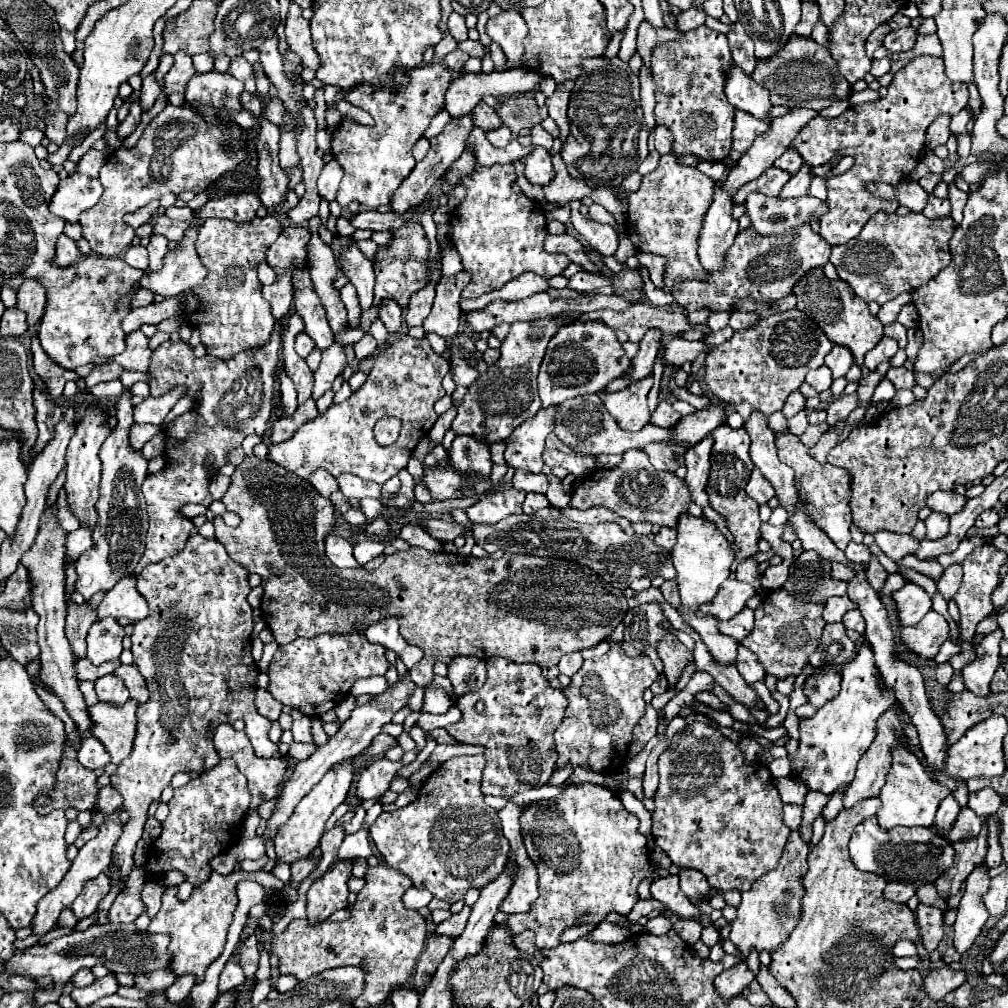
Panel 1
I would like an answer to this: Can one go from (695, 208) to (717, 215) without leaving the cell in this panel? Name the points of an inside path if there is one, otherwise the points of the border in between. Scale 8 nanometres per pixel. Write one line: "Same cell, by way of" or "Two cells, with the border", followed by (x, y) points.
Two cells, with the border (708, 274), (708, 271), (701, 265), (698, 258), (698, 238), (703, 219), (714, 197), (715, 182)

